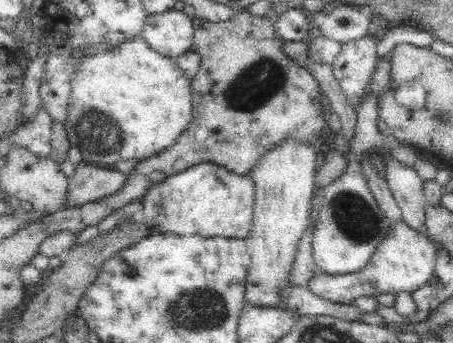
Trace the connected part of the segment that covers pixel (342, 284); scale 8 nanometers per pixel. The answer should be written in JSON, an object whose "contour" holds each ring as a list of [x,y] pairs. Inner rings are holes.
{"contour":[[[405,221],[392,224],[387,237],[378,245],[367,266],[357,272],[345,275],[331,275],[317,271],[307,283],[307,288],[325,300],[336,303],[351,303],[360,296],[374,296],[380,292],[397,292],[398,290],[415,292],[420,286],[427,284],[431,278],[437,247],[428,236],[420,234]]]}

